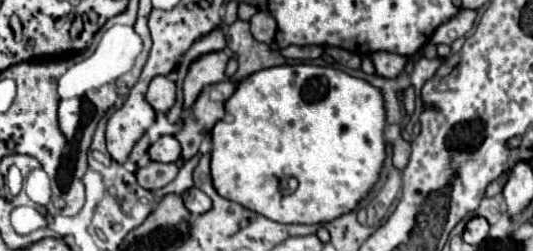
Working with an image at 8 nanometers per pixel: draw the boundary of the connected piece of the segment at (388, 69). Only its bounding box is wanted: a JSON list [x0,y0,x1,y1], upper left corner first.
[371,52,407,78]

